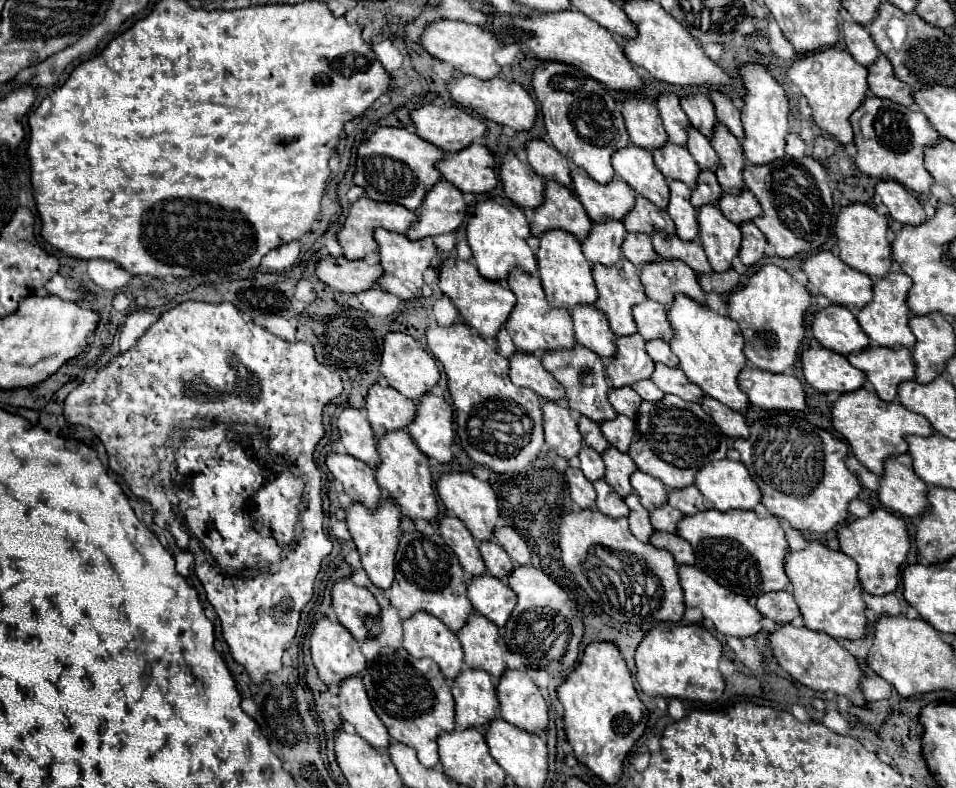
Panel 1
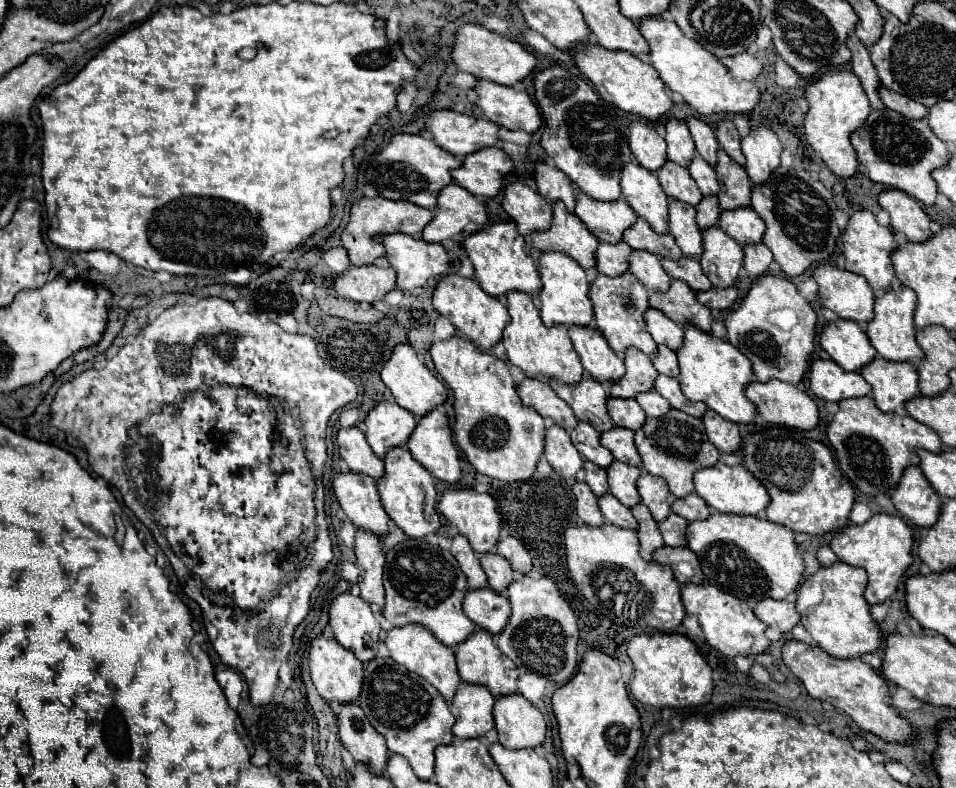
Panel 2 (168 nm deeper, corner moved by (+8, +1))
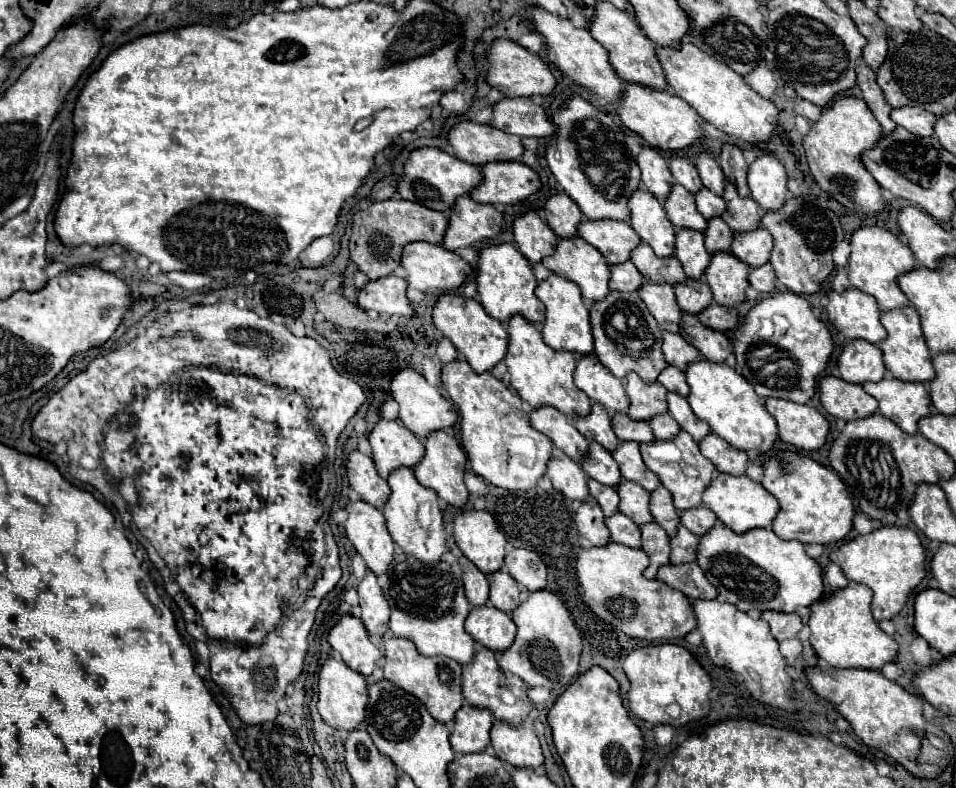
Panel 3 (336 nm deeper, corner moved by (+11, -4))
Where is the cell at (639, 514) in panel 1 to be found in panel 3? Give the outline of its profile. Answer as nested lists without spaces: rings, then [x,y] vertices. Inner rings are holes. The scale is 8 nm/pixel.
[[[656,523],[642,525],[640,529],[642,529],[642,549],[650,557],[650,567],[644,571],[644,577],[656,579],[658,569],[670,563],[670,537]]]

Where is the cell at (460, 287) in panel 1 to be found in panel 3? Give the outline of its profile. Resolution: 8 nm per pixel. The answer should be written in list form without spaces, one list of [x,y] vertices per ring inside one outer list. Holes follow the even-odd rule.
[[[446,293],[438,299],[432,317],[436,329],[452,341],[456,351],[470,363],[476,373],[486,373],[504,359],[508,351],[508,333],[500,321],[494,321],[490,315],[486,315],[478,301],[466,299],[456,293]]]

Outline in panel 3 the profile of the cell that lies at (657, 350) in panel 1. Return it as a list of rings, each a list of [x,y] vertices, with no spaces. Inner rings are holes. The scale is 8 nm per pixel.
[[[666,367],[660,377],[658,377],[658,383],[662,383],[670,393],[678,393],[682,397],[686,397],[688,393],[688,385],[686,385],[686,377],[680,369],[676,367]]]

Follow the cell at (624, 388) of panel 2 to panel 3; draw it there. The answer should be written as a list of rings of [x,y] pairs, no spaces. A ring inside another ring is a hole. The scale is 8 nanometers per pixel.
[[[630,373],[626,377],[626,393],[630,397],[630,409],[628,415],[632,419],[650,421],[650,417],[656,417],[658,413],[666,413],[666,389],[660,383],[646,385],[636,373]]]

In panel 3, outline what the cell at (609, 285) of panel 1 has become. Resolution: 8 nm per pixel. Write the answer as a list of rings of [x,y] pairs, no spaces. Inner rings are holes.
[[[610,291],[610,295],[592,307],[590,311],[592,321],[592,335],[594,335],[594,351],[600,359],[600,363],[618,379],[624,379],[628,373],[638,373],[648,385],[652,385],[666,369],[666,359],[662,355],[662,329],[658,329],[658,323],[646,309],[646,305],[640,301],[638,293],[616,293]]]

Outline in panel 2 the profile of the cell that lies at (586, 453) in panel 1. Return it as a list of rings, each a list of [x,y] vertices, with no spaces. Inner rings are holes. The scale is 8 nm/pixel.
[[[589,460],[583,462],[583,470],[585,470],[585,482],[587,486],[597,494],[605,494],[609,492],[609,486],[607,486],[607,472],[603,468],[597,468],[595,464],[589,464]]]

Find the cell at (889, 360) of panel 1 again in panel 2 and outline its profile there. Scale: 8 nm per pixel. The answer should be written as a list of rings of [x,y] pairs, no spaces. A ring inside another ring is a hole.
[[[877,356],[871,364],[865,364],[859,374],[869,382],[873,400],[883,412],[903,414],[903,404],[909,398],[919,396],[919,376],[913,362],[897,364]]]

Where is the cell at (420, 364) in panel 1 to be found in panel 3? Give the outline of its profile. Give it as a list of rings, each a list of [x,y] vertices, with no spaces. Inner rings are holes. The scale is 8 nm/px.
[[[404,369],[398,375],[394,375],[394,379],[392,379],[392,397],[400,405],[400,421],[420,439],[426,439],[434,431],[454,427],[454,423],[458,419],[454,403],[444,399],[436,387],[428,385],[428,381],[412,369]]]

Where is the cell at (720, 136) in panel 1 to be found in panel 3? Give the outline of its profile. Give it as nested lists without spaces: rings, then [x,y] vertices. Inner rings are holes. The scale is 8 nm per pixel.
[[[726,183],[724,201],[728,207],[726,207],[726,213],[722,215],[722,219],[734,233],[754,231],[756,227],[760,227],[764,209],[752,197],[740,197],[732,183]]]

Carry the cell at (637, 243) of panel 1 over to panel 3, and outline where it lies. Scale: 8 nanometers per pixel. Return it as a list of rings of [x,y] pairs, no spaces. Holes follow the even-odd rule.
[[[646,281],[640,287],[638,295],[646,303],[646,307],[650,309],[650,313],[654,315],[654,319],[660,323],[662,329],[670,333],[680,333],[682,311],[678,309],[676,295],[670,285],[658,285],[658,283]]]

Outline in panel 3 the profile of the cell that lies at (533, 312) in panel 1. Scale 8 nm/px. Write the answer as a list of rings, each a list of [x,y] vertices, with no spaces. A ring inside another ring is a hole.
[[[512,317],[510,319],[508,335],[510,335],[508,355],[506,355],[504,363],[506,363],[508,373],[510,373],[510,385],[522,397],[522,401],[526,401],[532,409],[550,405],[568,417],[572,417],[572,415],[584,417],[590,413],[592,401],[586,397],[586,393],[576,389],[576,385],[572,381],[572,373],[576,369],[576,357],[574,355],[558,353],[558,351],[550,349],[544,343],[536,325],[526,323],[524,317]]]

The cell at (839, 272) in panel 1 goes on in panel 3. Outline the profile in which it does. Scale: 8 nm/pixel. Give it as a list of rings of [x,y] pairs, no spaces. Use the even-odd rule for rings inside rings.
[[[854,287],[846,289],[842,295],[830,291],[828,297],[828,319],[846,339],[864,339],[874,345],[886,339],[886,329],[880,323],[880,309],[874,297]]]

